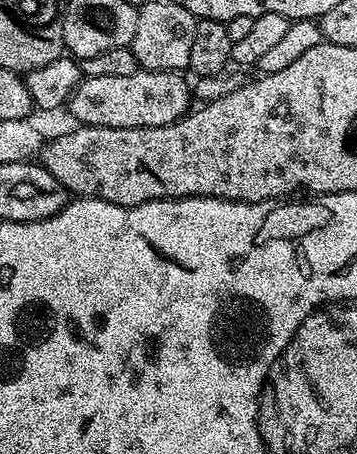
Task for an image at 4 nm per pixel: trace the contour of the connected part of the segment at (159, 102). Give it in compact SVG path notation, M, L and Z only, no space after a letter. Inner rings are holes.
M139 68L132 76L92 76L83 77L74 90L68 103L68 111L75 123L84 126L103 126L104 128L152 128L167 126L188 113L192 106L192 86L182 79L181 73L165 70L144 70Z

